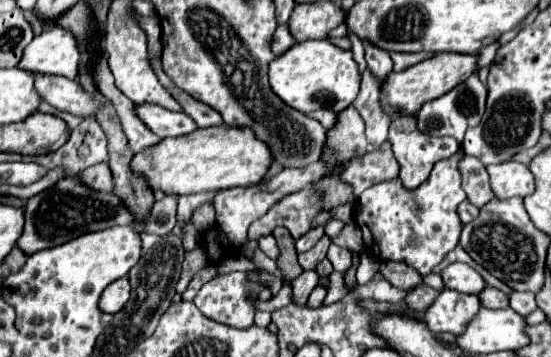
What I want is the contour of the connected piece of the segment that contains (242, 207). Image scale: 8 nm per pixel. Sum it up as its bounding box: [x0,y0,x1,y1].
[213,162,329,252]

